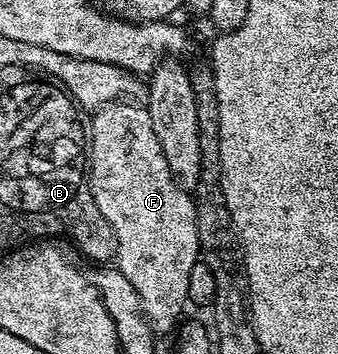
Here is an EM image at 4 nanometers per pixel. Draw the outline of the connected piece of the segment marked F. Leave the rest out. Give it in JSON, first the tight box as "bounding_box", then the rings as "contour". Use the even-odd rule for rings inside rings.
{"bounding_box":[88,104,200,334],"contour":[[[103,104],[93,116],[94,121],[91,119],[88,124],[90,193],[100,214],[104,214],[116,234],[116,267],[128,282],[132,282],[132,290],[136,290],[151,329],[158,334],[170,327],[171,331],[183,315],[182,307],[187,307],[188,278],[192,275],[192,266],[200,260],[195,197],[175,180],[168,158],[164,158],[164,150],[160,150],[156,130],[152,130],[152,118],[148,118],[148,110],[143,105]]]}

